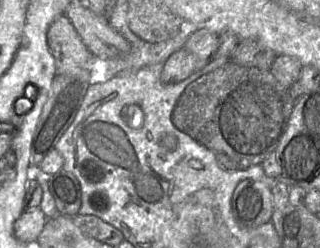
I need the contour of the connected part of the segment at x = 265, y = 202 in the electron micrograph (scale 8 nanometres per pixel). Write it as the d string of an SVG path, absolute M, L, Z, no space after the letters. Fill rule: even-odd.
M245 179L232 195L232 213L241 229L253 230L271 221L273 214L271 190L262 182Z

